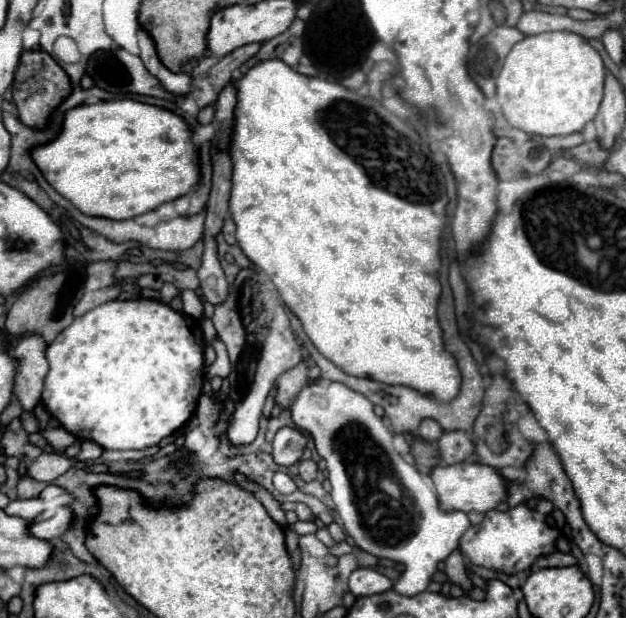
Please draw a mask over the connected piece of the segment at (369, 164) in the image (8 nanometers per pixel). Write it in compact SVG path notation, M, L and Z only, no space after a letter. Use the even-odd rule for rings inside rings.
M265 60L265 62L259 62L259 64L257 64L257 66L253 66L253 68L251 68L251 70L249 70L249 72L247 72L247 74L245 74L245 76L243 76L243 78L241 78L241 80L237 80L237 106L235 106L235 128L233 128L233 146L231 146L231 158L233 158L233 190L231 190L231 200L229 200L229 210L231 210L231 216L233 216L233 220L235 220L235 224L237 224L237 244L239 244L239 246L241 246L241 250L243 250L243 254L245 254L245 256L247 256L247 258L249 258L249 260L251 260L251 262L253 262L253 264L255 264L255 266L259 266L259 268L261 268L261 270L265 270L265 272L267 272L267 274L269 274L269 276L271 276L271 280L273 280L273 284L275 284L275 288L277 288L277 290L279 290L279 296L281 296L281 298L283 298L283 302L285 302L285 304L287 304L287 306L289 306L289 310L291 310L291 312L293 312L293 314L295 314L295 316L297 316L297 318L299 318L299 320L301 320L301 324L303 324L303 330L305 330L305 334L307 334L307 336L309 336L309 340L311 340L311 342L313 342L313 344L315 344L315 348L317 348L317 350L321 350L321 354L325 354L325 358L329 358L329 360L331 360L331 362L333 362L333 364L335 364L335 366L341 366L341 370L345 370L345 372L347 372L347 374L351 374L351 376L357 376L357 378L373 378L373 380L377 380L377 382L383 382L383 384L391 384L391 386L409 386L409 388L413 388L413 390L417 390L417 392L421 392L421 394L431 394L431 398L433 398L433 400L435 400L435 402L439 402L439 404L449 404L449 402L451 402L451 400L453 400L453 398L455 398L455 396L457 396L457 394L459 394L459 390L461 390L461 372L459 372L459 368L457 368L457 360L455 360L455 358L453 358L453 354L449 354L449 352L447 352L447 350L445 350L445 344L443 344L443 330L441 330L441 326L439 326L439 318L437 318L437 304L439 304L439 296L441 296L441 282L439 282L439 268L441 268L441 256L439 256L439 250L441 250L441 236L443 236L443 228L445 228L445 222L447 222L447 214L445 214L445 208L447 208L447 204L449 204L449 198L447 198L447 194L443 194L443 190L445 190L445 188L443 188L443 172L441 172L441 170L439 170L439 166L437 166L437 164L435 164L435 162L433 162L433 160L431 160L431 154L429 154L429 148L427 148L427 146L425 146L425 142L423 142L423 146L421 146L421 136L419 136L419 134L417 134L417 132L415 132L415 130L413 130L413 128L409 128L409 124L405 124L405 122L403 122L403 120L399 120L399 118L397 118L397 116L393 116L393 114L391 114L391 112L389 112L389 110L385 110L385 108L383 108L383 106L381 106L381 104L379 104L379 102L377 102L377 100L373 100L373 98L365 98L365 96L361 96L361 94L359 94L359 92L353 92L353 90L347 90L347 88L343 88L343 86L341 86L341 84L337 84L337 82L329 82L329 80L323 80L323 78L311 78L311 76L303 76L303 74L299 74L299 72L295 72L295 70L293 70L293 68L291 68L291 66L287 66L287 64L285 64L285 62L281 62L281 60Z

